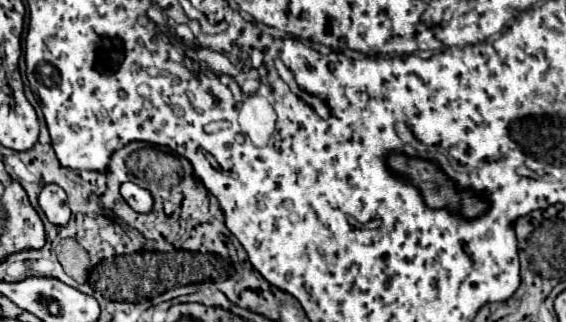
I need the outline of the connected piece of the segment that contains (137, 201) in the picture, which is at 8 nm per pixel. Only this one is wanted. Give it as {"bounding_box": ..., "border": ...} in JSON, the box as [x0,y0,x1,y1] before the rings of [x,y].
{"bounding_box":[120,183,154,213],"border":[[[122,183],[120,185],[120,193],[124,197],[124,201],[138,213],[150,213],[154,207],[154,197],[150,195],[150,191],[138,187],[136,183]]]}

